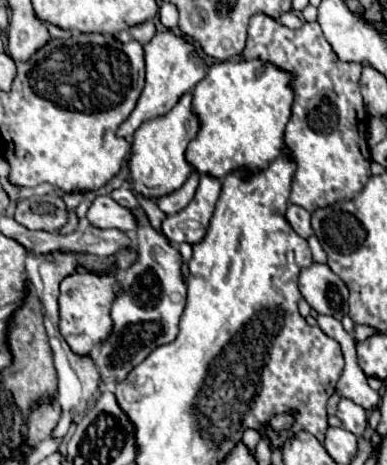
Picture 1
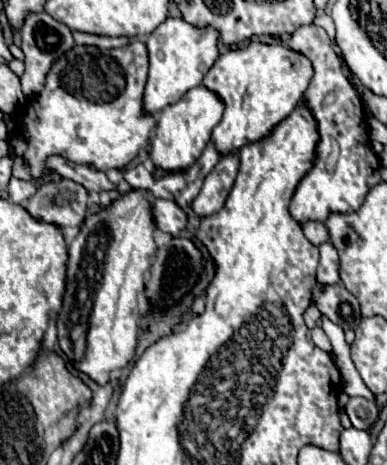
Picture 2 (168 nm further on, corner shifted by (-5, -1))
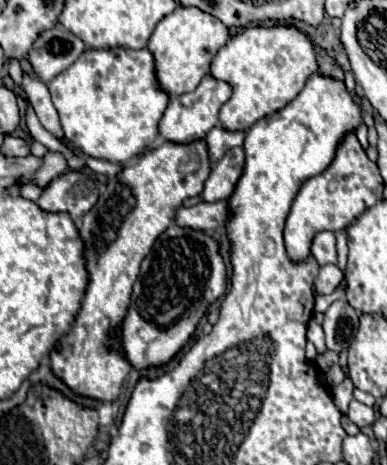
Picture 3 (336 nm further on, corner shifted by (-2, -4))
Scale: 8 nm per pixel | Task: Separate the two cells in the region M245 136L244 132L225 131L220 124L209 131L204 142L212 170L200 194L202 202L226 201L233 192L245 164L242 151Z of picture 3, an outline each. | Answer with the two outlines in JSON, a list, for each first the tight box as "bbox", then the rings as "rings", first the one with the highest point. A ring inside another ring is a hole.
[{"bbox":[204,124,246,163],"rings":[[[218,124],[209,131],[204,142],[208,152],[209,163],[219,162],[231,148],[242,147],[246,133],[228,132]]]},{"bbox":[200,147,244,203],"rings":[[[242,147],[231,148],[227,151],[219,162],[212,165],[212,170],[200,194],[201,201],[207,203],[226,201],[241,177],[244,164]]]}]

